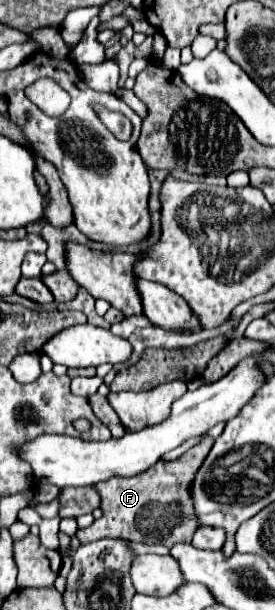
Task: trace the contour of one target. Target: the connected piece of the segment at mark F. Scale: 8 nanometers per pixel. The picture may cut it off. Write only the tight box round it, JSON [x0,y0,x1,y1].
[76,436,214,548]

